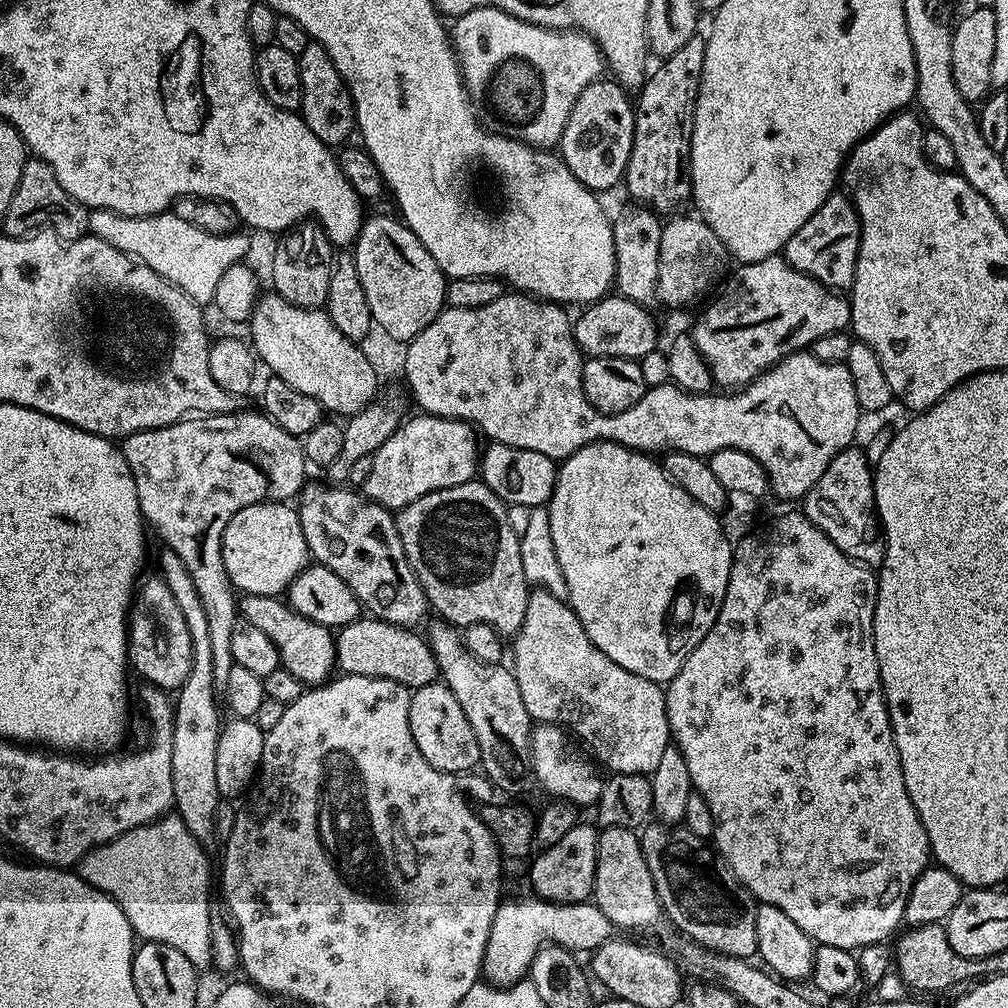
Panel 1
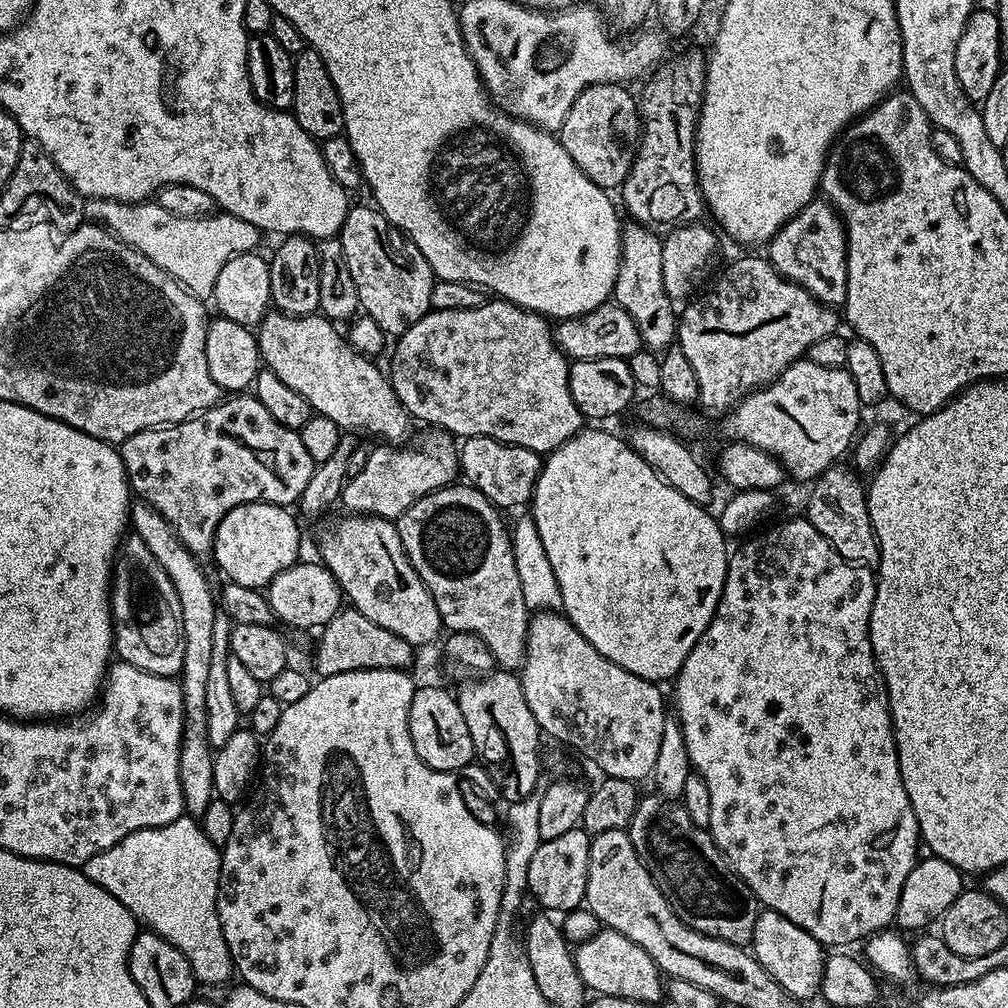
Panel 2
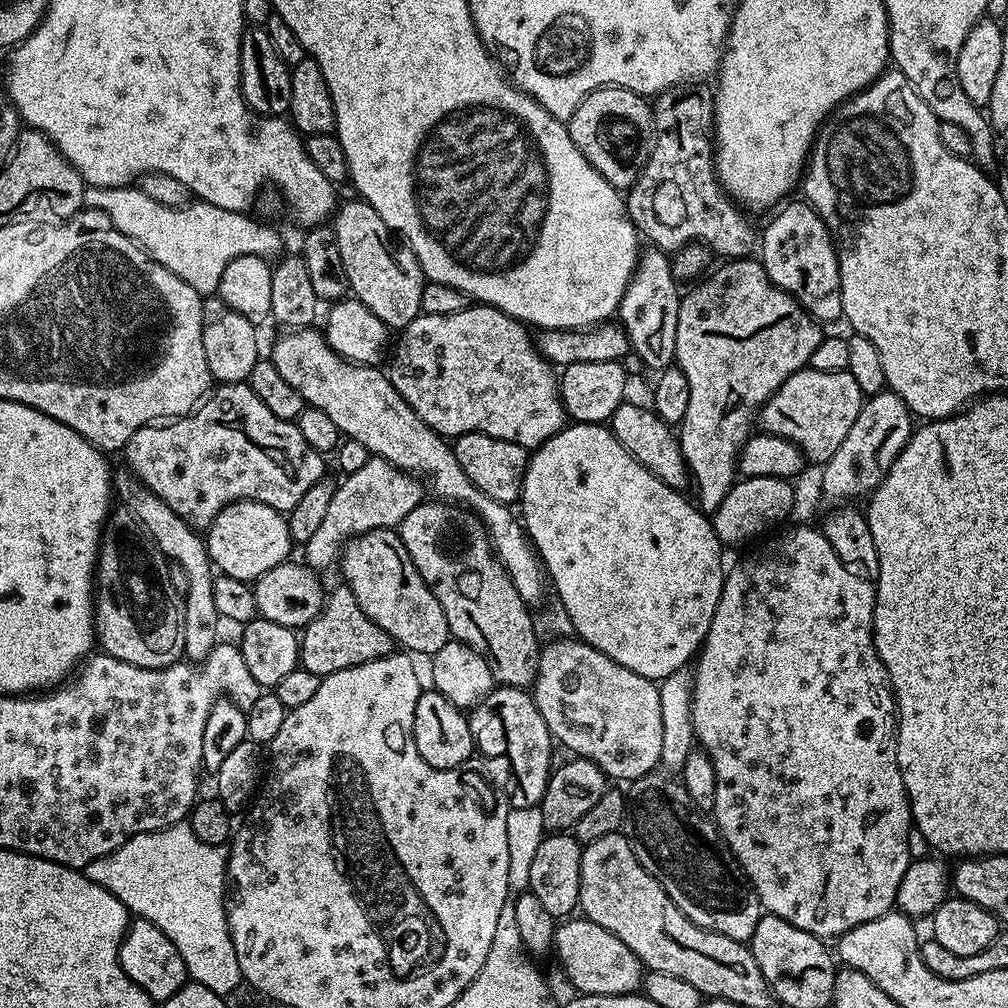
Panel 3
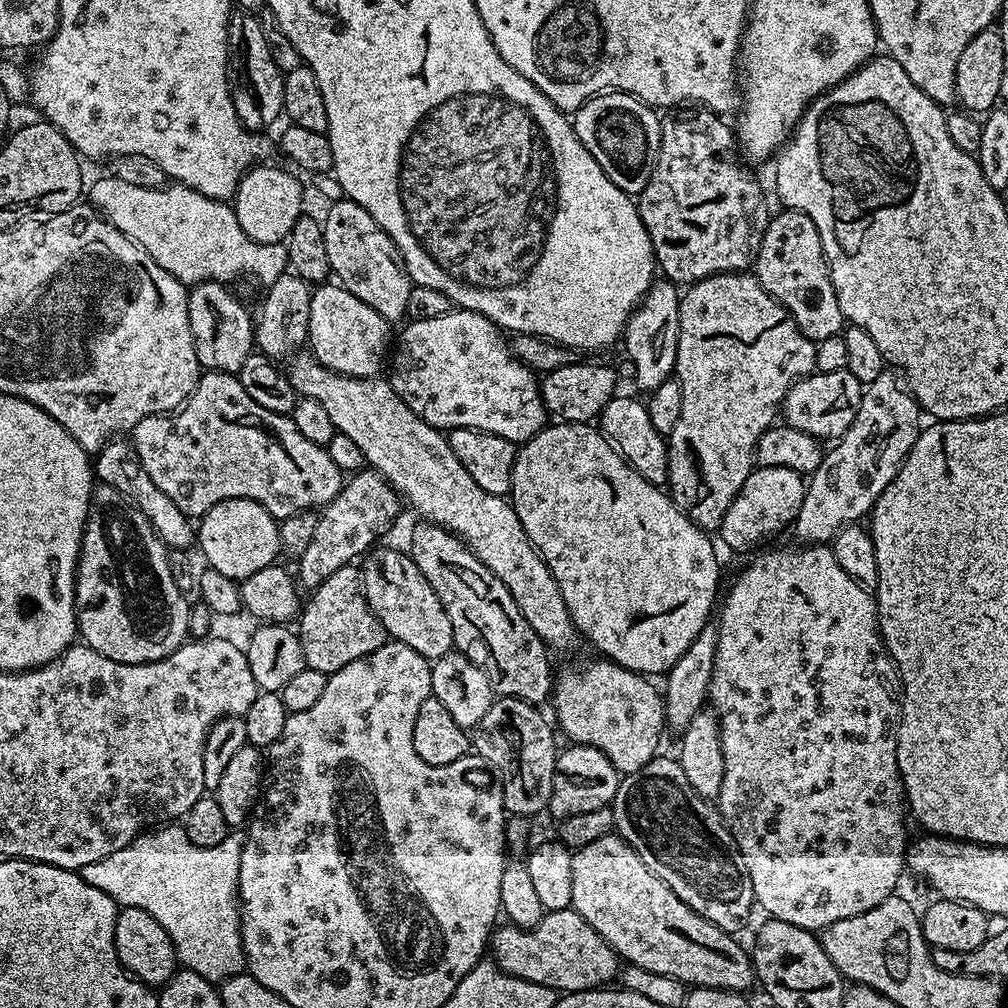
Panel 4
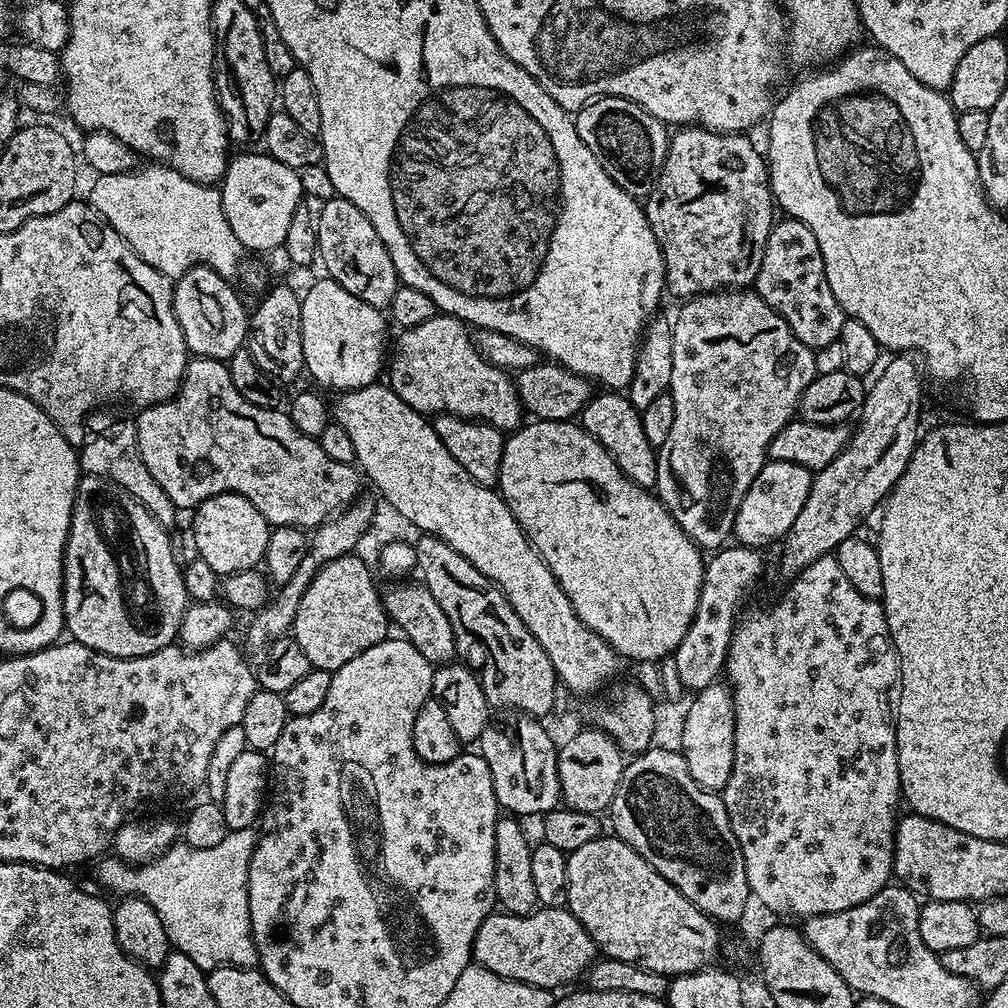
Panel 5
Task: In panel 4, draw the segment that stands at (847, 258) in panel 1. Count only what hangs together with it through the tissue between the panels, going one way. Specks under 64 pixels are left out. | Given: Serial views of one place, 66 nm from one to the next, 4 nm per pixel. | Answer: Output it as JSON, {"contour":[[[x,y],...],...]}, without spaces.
{"contour":[[[780,210],[777,216],[775,213],[769,219],[754,274],[762,290],[766,290],[766,294],[770,294],[791,314],[798,330],[802,330],[806,338],[819,342],[843,333],[846,321],[834,294],[834,282],[822,250],[822,238],[818,238],[818,226],[814,226],[806,214]]]}

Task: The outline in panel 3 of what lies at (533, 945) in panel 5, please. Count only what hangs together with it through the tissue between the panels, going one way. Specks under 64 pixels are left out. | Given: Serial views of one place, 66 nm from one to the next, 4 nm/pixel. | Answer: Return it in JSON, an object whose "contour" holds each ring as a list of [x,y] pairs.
{"contour":[[[568,918],[556,929],[554,953],[564,976],[576,987],[577,993],[586,996],[627,996],[641,987],[645,967],[640,959],[610,930],[598,926],[587,918]]]}

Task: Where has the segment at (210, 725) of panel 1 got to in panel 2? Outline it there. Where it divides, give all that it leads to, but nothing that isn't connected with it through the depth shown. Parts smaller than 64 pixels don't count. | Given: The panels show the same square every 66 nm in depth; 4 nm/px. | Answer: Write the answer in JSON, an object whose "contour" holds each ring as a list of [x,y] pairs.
{"contour":[[[139,498],[133,499],[132,506],[130,509],[130,528],[131,528],[131,531],[138,538],[142,538],[142,542],[146,542],[146,550],[150,550],[150,554],[154,554],[154,559],[157,560],[158,566],[162,566],[162,570],[166,570],[166,574],[170,578],[170,582],[174,582],[174,590],[178,594],[178,606],[182,606],[182,634],[184,635],[184,649],[182,650],[182,670],[180,671],[180,675],[178,677],[178,692],[179,692],[179,695],[180,695],[180,692],[182,695],[184,695],[184,737],[182,737],[181,740],[179,737],[179,740],[178,740],[178,755],[180,758],[180,761],[178,762],[178,772],[180,774],[180,781],[182,782],[182,794],[184,795],[184,811],[185,811],[185,813],[187,813],[187,815],[191,816],[193,818],[200,818],[200,817],[203,817],[204,812],[210,806],[210,802],[214,799],[214,789],[216,786],[216,765],[214,763],[214,749],[210,746],[210,742],[206,738],[206,677],[208,677],[210,674],[210,657],[212,655],[212,651],[214,650],[214,618],[216,617],[216,615],[218,615],[218,600],[217,600],[217,597],[215,596],[214,588],[213,588],[213,592],[212,592],[212,586],[208,582],[207,574],[204,573],[205,565],[203,563],[201,563],[201,561],[197,560],[197,558],[194,554],[190,554],[190,550],[186,550],[186,546],[182,546],[182,542],[178,538],[178,534],[174,534],[174,530],[170,526],[170,524],[168,522],[166,522],[166,518],[162,518],[162,514],[158,514],[158,510],[154,510],[154,506],[150,506],[149,504],[146,503],[146,501],[141,500]]]}

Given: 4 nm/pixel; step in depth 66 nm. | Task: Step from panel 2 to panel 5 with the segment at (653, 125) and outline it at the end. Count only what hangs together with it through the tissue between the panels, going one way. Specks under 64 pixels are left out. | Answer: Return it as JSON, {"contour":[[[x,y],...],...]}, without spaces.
{"contour":[[[684,126],[671,133],[668,141],[668,153],[666,162],[660,171],[660,177],[656,180],[656,186],[646,198],[642,212],[648,221],[648,231],[656,240],[656,247],[664,259],[664,287],[667,295],[680,296],[679,298],[691,298],[704,296],[707,292],[719,292],[721,290],[744,290],[755,285],[758,278],[758,270],[762,266],[762,254],[766,250],[766,238],[770,234],[774,223],[772,208],[772,187],[768,185],[768,165],[765,157],[752,145],[751,135],[738,132],[712,132],[708,128],[699,126]]]}

